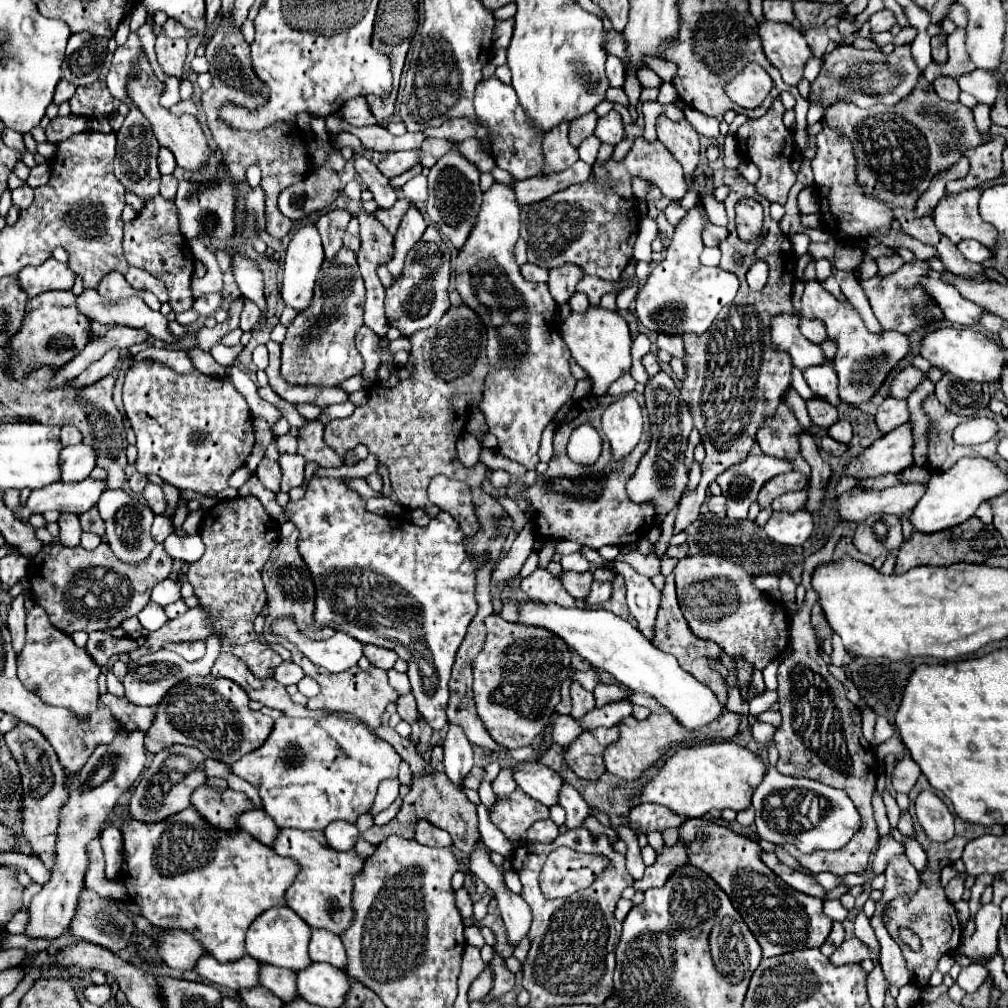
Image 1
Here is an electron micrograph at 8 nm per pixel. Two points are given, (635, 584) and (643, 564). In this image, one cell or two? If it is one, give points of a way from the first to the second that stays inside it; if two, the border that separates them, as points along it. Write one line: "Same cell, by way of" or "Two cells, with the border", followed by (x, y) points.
Two cells, with the border (614, 561), (627, 562), (631, 565), (631, 567), (633, 567), (633, 569), (635, 569), (635, 571), (637, 571), (637, 573), (652, 578)

